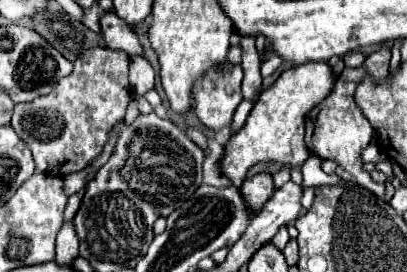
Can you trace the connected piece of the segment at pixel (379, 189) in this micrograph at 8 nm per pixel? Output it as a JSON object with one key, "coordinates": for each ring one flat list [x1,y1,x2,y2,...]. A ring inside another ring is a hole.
{"coordinates":[[380,48,376,52,372,52,364,66,360,68,344,68,344,72,336,78,336,84,330,92,330,96,326,96,320,104,318,104,318,112,312,120,312,134,310,134,310,122,306,126,306,144,308,144,308,150,314,154,314,156,320,156,324,160,334,160,338,166,342,166,344,170,348,170,354,180,368,188,370,192,374,192,376,196,384,198,384,192,386,192,386,184,378,184,370,178,368,172,362,170,362,160,360,160,360,152,370,144,372,140,372,126,370,122,364,118,364,114,358,110,358,106,354,104,354,90,358,86,358,82,362,80,364,74,370,74,372,78,376,80,382,80,388,76,388,70,390,70,390,50,388,48]]}

